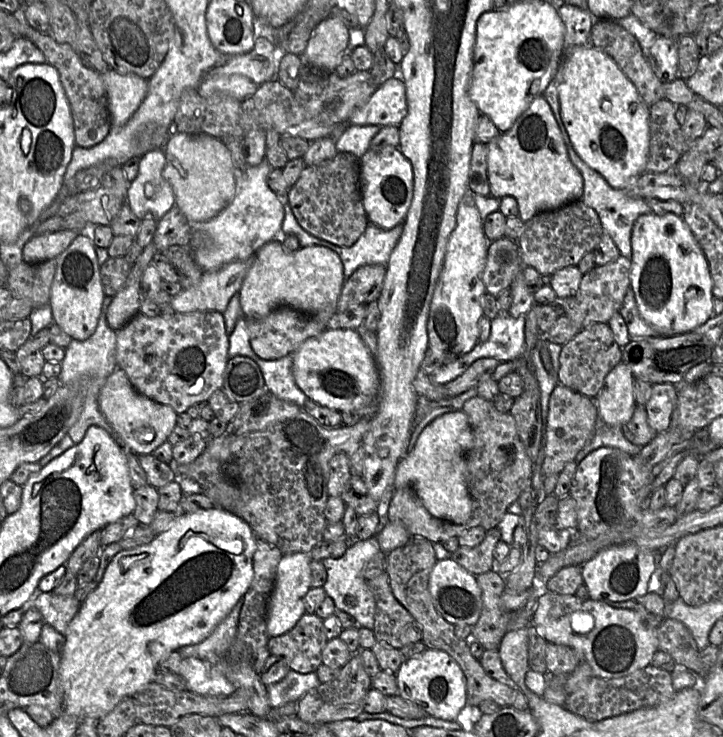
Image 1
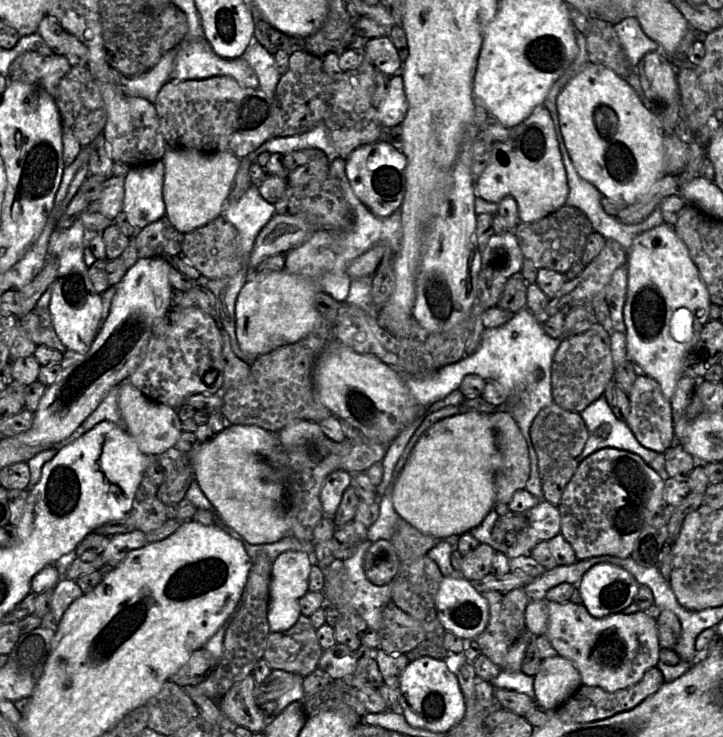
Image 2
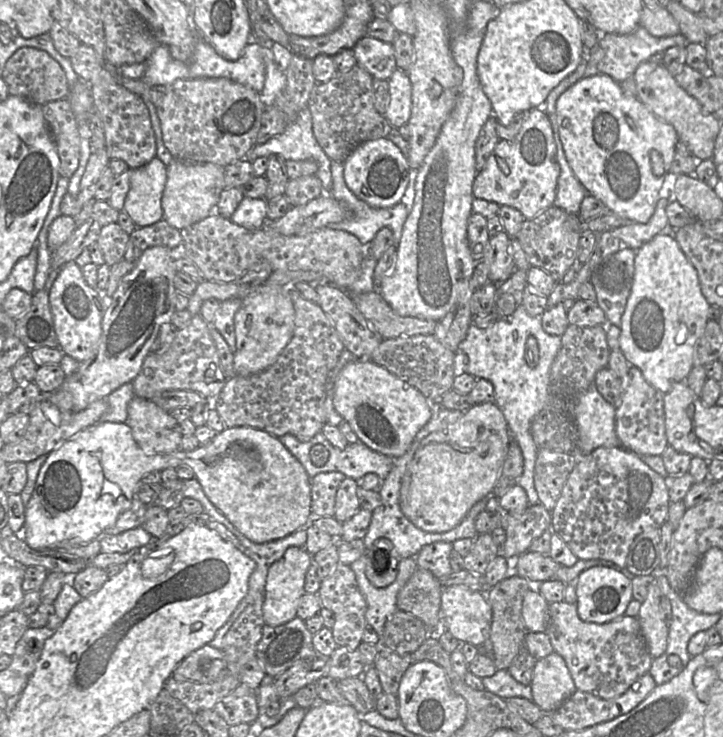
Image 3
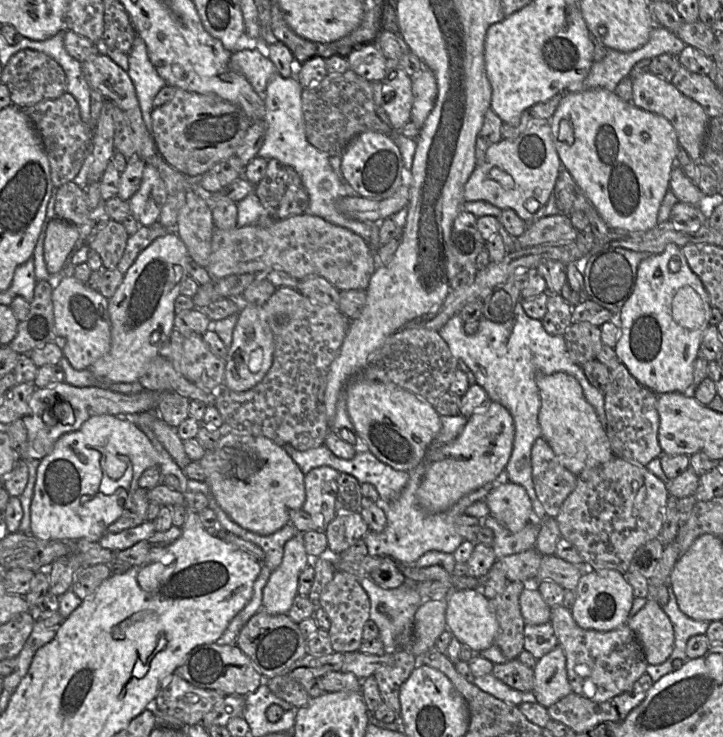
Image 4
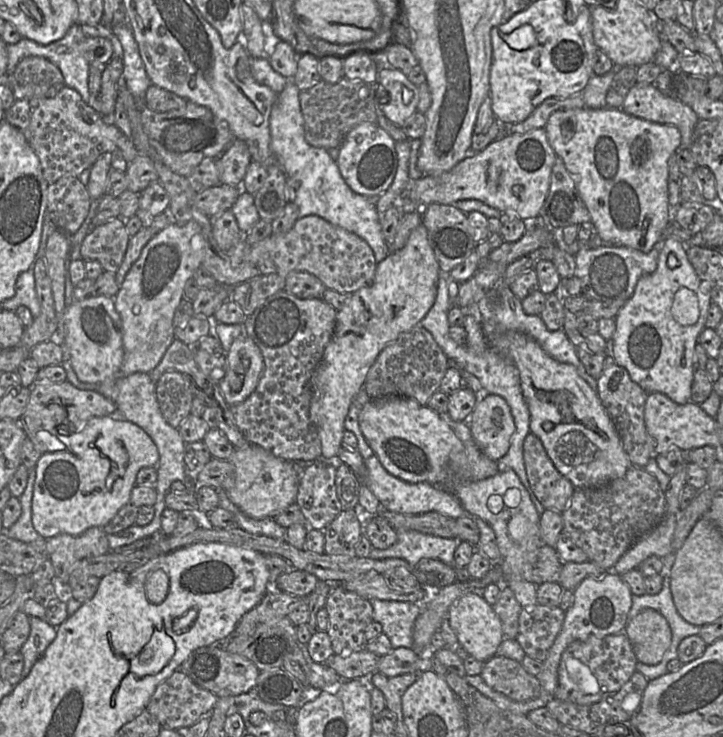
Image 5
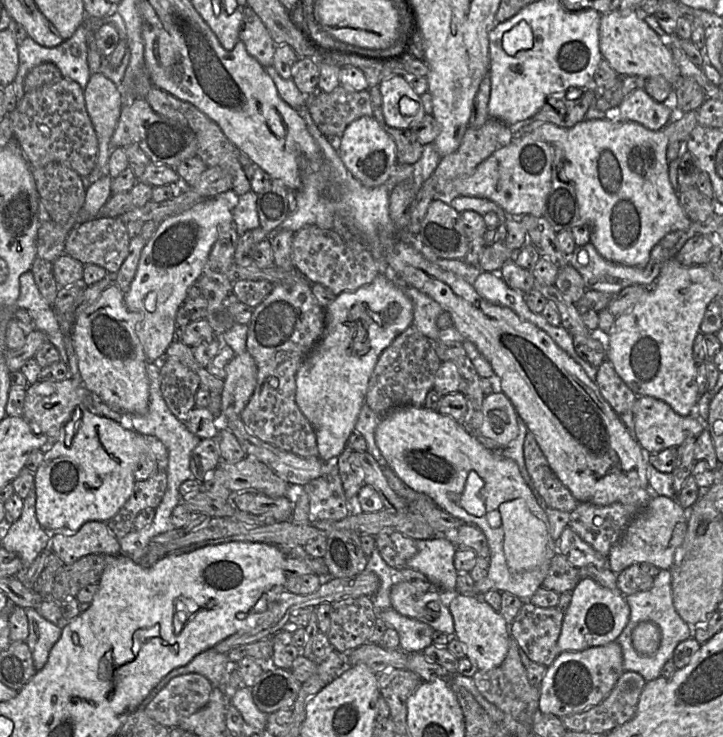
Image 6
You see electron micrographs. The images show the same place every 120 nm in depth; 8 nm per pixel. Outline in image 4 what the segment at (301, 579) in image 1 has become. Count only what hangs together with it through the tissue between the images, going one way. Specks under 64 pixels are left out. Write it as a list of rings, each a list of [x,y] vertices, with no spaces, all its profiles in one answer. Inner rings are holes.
[[[298,532],[285,543],[282,562],[263,589],[261,610],[271,615],[287,614],[298,595],[300,574],[312,562],[304,546],[303,533]]]

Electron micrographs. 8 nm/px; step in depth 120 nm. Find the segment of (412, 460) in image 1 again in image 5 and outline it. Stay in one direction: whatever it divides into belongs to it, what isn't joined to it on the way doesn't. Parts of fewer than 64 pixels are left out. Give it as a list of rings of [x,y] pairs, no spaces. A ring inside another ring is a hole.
[[[480,395],[467,422],[476,445],[485,456],[498,461],[507,454],[516,427],[511,408],[503,397]]]

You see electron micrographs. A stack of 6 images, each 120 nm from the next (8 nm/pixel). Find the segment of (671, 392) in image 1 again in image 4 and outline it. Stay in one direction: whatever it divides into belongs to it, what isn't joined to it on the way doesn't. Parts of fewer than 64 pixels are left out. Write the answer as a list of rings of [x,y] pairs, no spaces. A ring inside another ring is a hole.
[[[622,363],[610,370],[610,382],[604,393],[606,433],[614,456],[646,466],[663,454],[658,440],[658,395],[642,386]]]

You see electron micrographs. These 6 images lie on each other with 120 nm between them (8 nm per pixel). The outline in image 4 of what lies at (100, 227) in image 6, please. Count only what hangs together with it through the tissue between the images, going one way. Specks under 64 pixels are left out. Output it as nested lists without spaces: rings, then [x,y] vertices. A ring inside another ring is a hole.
[[[111,220],[90,241],[88,247],[101,257],[106,269],[116,268],[121,260],[129,235],[121,222]]]

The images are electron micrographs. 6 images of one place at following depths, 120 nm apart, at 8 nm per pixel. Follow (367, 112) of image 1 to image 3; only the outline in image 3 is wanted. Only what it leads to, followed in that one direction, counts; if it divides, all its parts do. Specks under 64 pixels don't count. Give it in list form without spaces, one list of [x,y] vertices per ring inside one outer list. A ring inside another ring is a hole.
[[[396,68],[388,79],[390,101],[385,117],[392,127],[408,123],[412,106],[412,84],[407,72]]]

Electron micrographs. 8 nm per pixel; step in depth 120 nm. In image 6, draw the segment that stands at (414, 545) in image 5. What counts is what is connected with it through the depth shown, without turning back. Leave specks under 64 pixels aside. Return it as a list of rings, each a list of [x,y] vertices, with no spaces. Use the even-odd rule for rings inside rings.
[[[443,535],[416,540],[417,553],[406,567],[424,574],[439,592],[456,592],[458,571],[454,566],[457,546]]]

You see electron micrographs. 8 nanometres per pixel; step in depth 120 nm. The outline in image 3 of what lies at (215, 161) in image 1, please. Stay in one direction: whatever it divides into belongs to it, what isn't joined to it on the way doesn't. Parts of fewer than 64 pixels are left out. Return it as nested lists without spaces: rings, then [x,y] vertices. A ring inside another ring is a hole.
[[[173,159],[167,166],[167,182],[162,196],[163,219],[182,230],[215,212],[224,188],[224,167],[213,163],[188,163]]]

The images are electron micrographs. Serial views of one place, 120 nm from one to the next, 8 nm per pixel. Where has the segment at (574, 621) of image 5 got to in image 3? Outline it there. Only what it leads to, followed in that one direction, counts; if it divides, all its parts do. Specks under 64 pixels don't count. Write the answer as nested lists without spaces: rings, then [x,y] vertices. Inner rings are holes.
[[[593,566],[581,572],[574,582],[577,594],[577,613],[584,622],[605,624],[625,615],[633,599],[633,586],[621,572],[605,566]],[[556,652],[536,661],[530,687],[532,701],[545,714],[556,710],[576,691],[564,659]]]

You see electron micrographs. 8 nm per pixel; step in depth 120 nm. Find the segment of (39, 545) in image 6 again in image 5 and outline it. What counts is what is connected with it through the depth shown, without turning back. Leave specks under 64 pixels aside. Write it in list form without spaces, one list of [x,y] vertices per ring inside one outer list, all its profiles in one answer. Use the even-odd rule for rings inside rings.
[[[36,467],[30,468],[26,489],[19,497],[22,513],[9,529],[3,530],[7,536],[25,543],[46,542],[46,539],[35,530],[32,523],[32,501],[35,478]]]

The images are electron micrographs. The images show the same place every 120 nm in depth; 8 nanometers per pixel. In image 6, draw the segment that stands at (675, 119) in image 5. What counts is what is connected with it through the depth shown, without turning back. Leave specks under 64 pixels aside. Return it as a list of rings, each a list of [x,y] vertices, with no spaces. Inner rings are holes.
[[[644,88],[635,90],[620,103],[620,119],[636,122],[647,129],[659,131],[679,113],[670,102],[657,102]]]

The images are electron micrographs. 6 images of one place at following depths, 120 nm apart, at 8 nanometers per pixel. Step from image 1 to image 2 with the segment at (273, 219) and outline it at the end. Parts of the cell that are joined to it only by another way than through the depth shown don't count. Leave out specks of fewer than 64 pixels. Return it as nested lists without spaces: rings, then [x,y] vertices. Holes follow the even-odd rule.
[[[252,184],[246,193],[236,202],[228,202],[223,215],[238,231],[241,248],[241,268],[248,265],[248,257],[260,230],[276,214],[274,204],[267,202],[260,194],[258,185]]]

